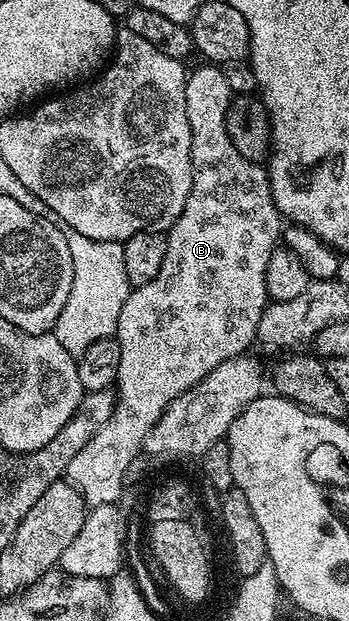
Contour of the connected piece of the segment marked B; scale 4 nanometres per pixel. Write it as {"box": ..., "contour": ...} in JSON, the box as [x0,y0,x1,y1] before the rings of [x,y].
{"box":[66,62,282,509],"contour":[[[207,62],[201,63],[201,65],[201,68],[196,68],[193,72],[191,69],[186,76],[186,118],[190,124],[190,138],[192,139],[190,194],[186,198],[186,206],[182,210],[182,214],[178,214],[178,218],[166,233],[168,241],[166,242],[166,258],[162,258],[162,270],[158,270],[156,277],[152,281],[146,282],[146,286],[132,288],[122,306],[122,314],[118,314],[118,326],[114,338],[121,347],[121,361],[118,362],[114,383],[116,405],[112,407],[110,418],[106,418],[102,430],[98,430],[98,434],[94,434],[94,438],[90,438],[90,442],[86,442],[86,446],[82,446],[82,450],[78,450],[78,454],[74,454],[74,458],[70,458],[70,466],[66,473],[67,484],[81,495],[89,509],[97,508],[100,504],[116,504],[119,501],[119,496],[124,492],[124,468],[130,467],[135,462],[136,455],[141,455],[145,436],[148,436],[152,427],[158,422],[158,418],[162,418],[168,404],[174,402],[174,398],[178,398],[198,382],[202,382],[202,378],[206,378],[206,374],[210,374],[210,370],[214,370],[214,366],[222,366],[222,362],[226,362],[230,358],[245,355],[251,349],[248,347],[257,343],[258,318],[262,318],[264,309],[270,303],[266,290],[266,262],[270,262],[273,248],[281,243],[282,217],[280,211],[274,206],[267,171],[257,161],[242,158],[242,154],[238,154],[238,150],[234,150],[234,146],[230,142],[228,116],[234,104],[234,93],[227,85],[223,71]]]}

